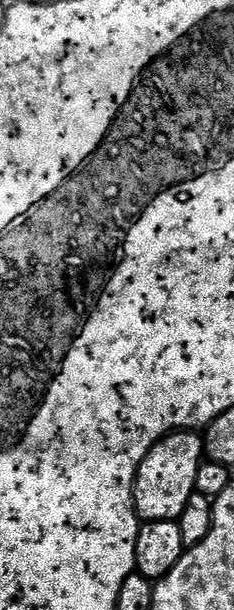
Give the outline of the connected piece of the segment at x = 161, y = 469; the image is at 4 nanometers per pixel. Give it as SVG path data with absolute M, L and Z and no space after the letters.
M196 430L170 431L164 435L147 453L137 470L137 480L133 486L137 518L142 521L176 521L196 492L195 473L199 473L204 455L205 445Z

